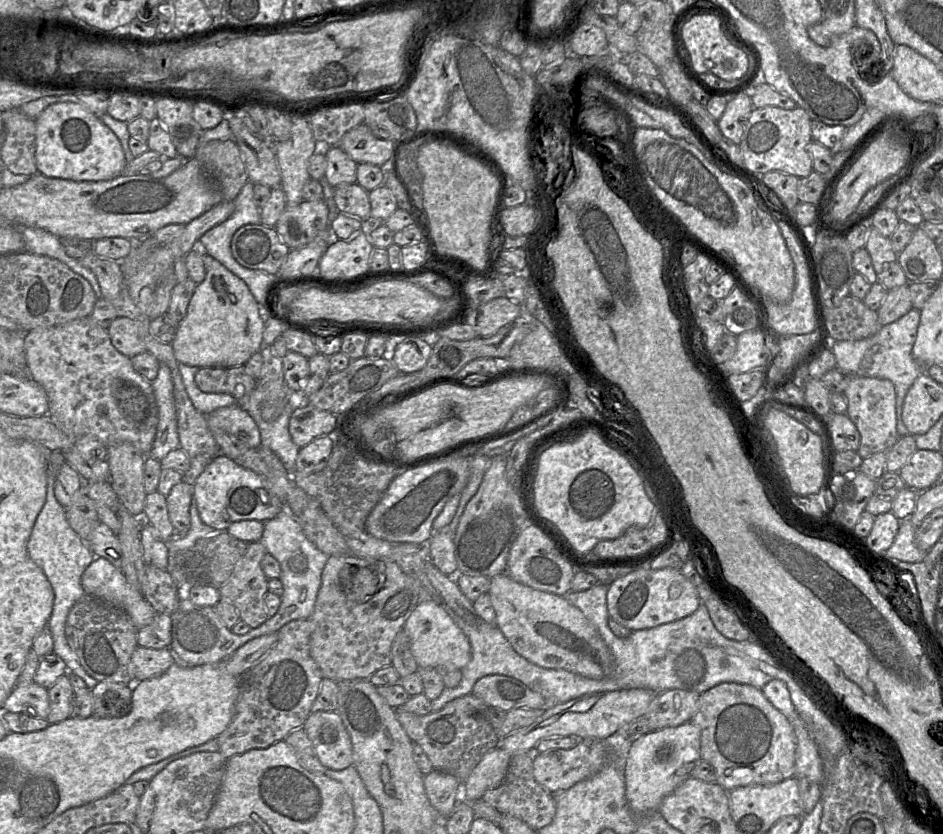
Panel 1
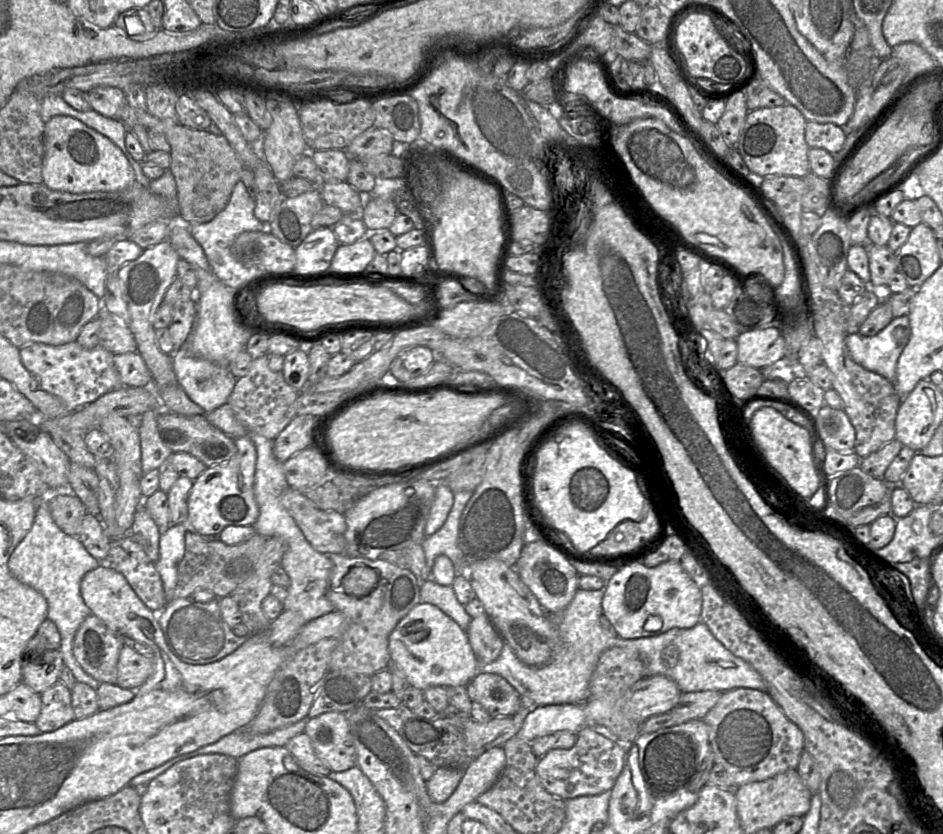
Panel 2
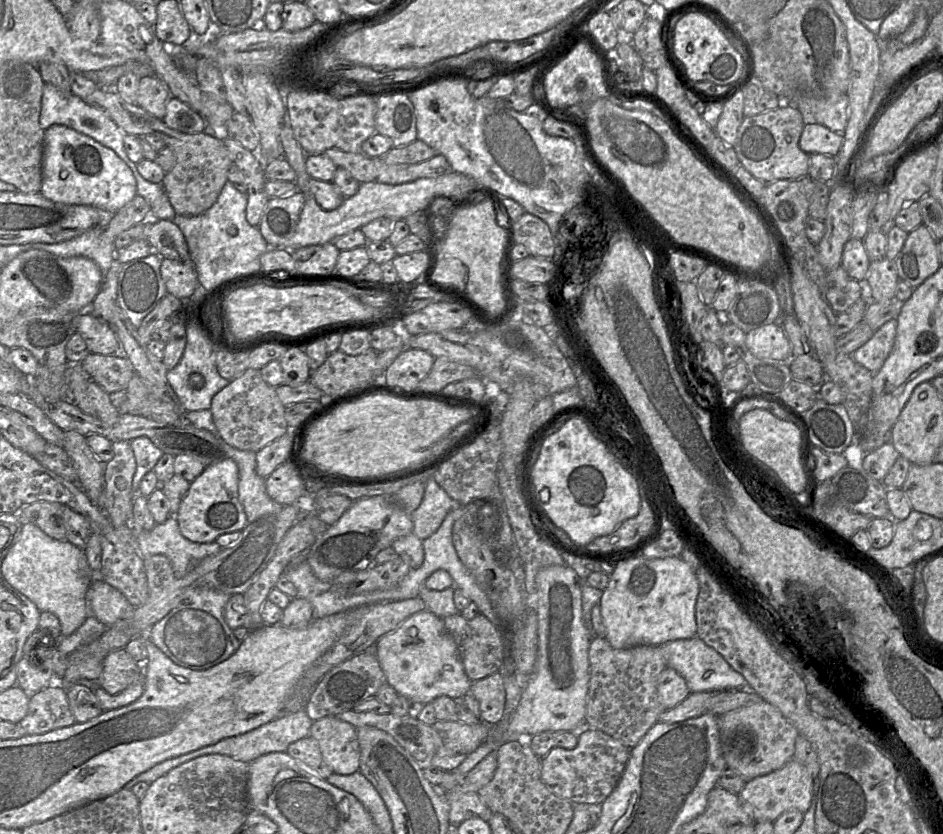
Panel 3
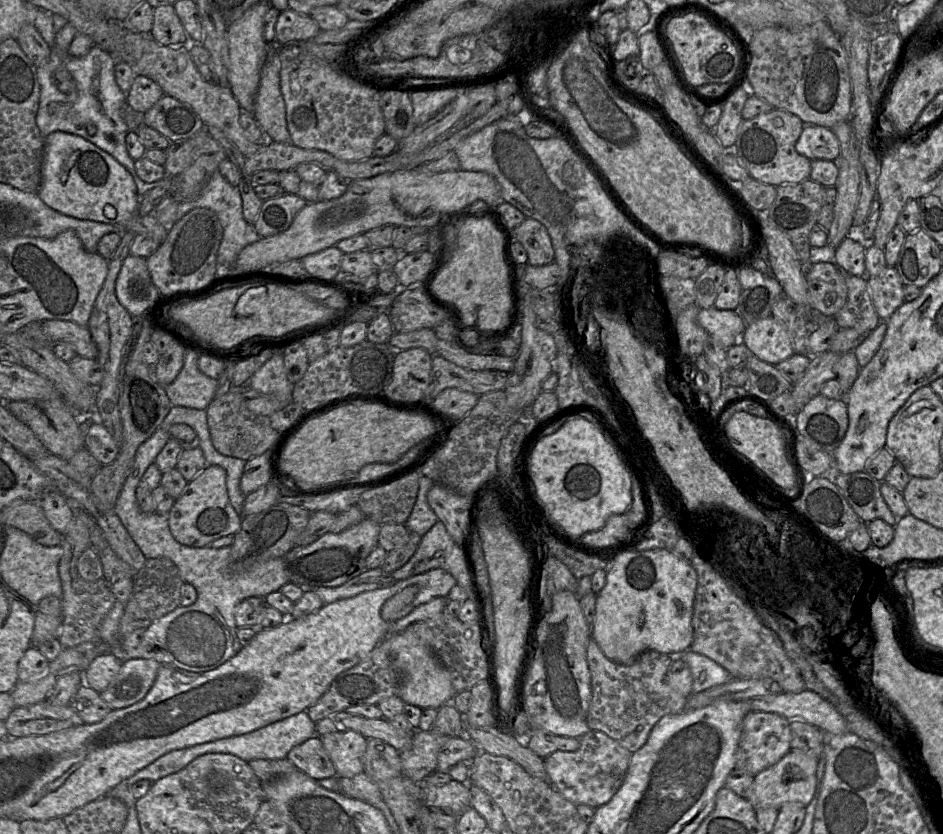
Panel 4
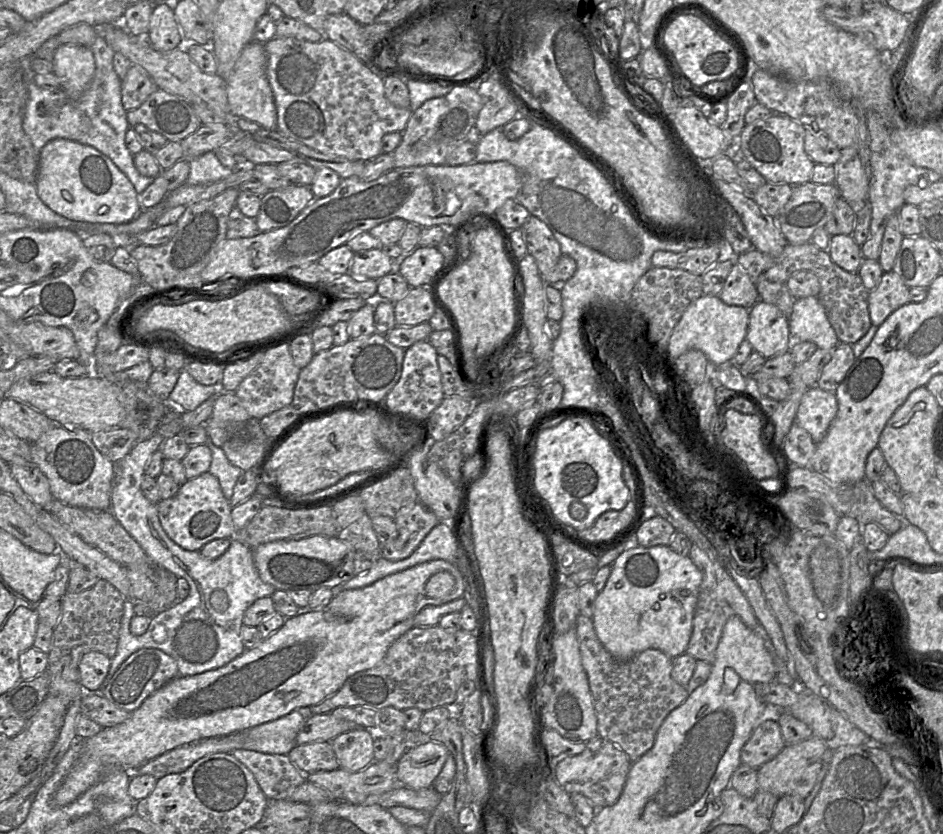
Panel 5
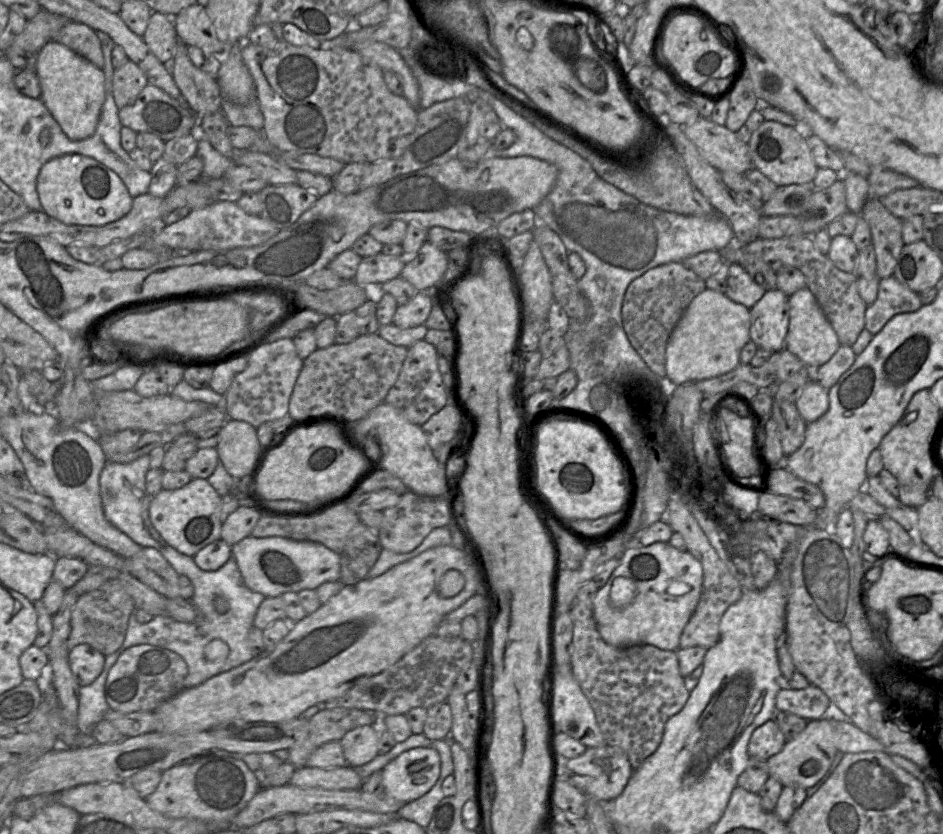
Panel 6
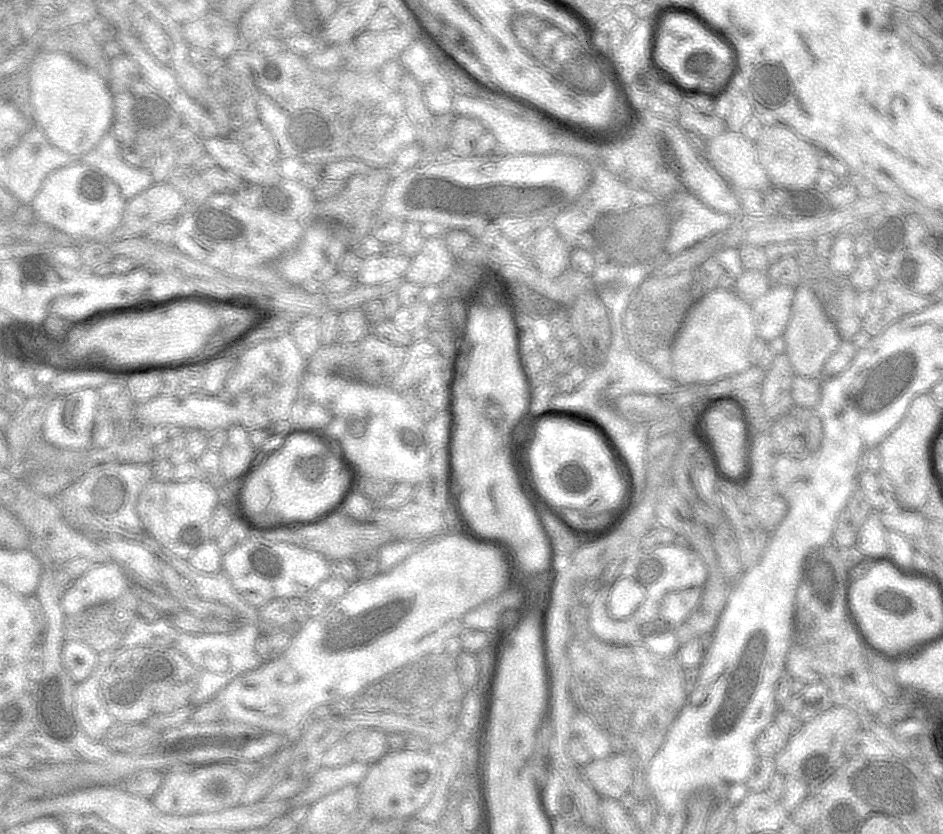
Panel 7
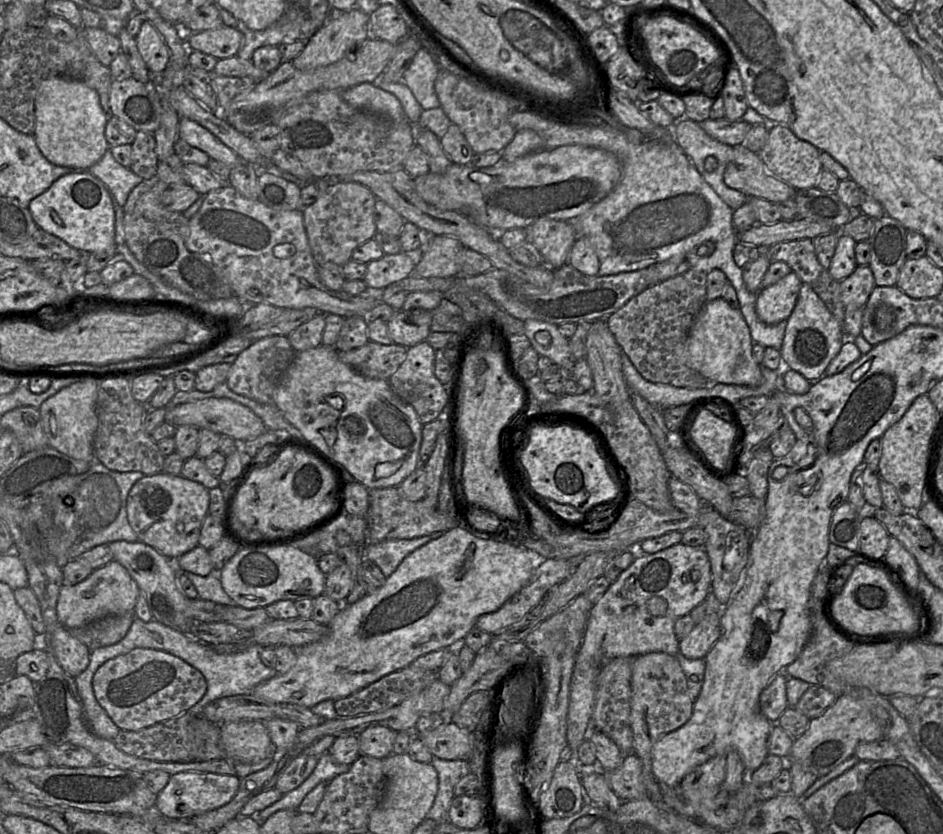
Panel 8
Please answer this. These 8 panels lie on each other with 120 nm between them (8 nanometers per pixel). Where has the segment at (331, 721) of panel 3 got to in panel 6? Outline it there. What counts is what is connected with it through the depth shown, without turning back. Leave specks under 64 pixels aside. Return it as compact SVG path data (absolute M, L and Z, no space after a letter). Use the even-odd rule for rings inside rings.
M377 725L361 726L347 732L339 741L347 765L355 768L372 761L379 754L379 733Z

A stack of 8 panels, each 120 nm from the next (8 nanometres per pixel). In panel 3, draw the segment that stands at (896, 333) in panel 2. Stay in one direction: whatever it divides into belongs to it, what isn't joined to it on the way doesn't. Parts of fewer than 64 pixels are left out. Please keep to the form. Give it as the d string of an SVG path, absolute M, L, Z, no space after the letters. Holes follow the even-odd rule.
M897 319L882 325L872 338L858 348L851 356L860 365L877 373L893 350L897 332Z

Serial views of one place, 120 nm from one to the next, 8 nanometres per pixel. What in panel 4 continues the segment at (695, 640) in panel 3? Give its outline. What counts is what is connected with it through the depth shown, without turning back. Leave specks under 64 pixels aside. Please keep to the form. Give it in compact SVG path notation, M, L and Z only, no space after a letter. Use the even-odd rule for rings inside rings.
M690 649L683 653L682 659L691 670L692 693L698 693L734 679L725 668Z

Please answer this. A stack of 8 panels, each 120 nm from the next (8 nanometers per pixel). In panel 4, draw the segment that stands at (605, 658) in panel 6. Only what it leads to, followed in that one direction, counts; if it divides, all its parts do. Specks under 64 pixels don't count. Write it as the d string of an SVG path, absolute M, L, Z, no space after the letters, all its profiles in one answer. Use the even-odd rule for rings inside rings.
M590 638L587 662L592 686L587 712L588 726L590 730L601 731L618 741L631 753L646 743L650 731L660 718L685 710L688 697L674 690L667 682L667 672L672 663L668 654L649 650L643 652L634 663L623 665L608 659L595 640Z

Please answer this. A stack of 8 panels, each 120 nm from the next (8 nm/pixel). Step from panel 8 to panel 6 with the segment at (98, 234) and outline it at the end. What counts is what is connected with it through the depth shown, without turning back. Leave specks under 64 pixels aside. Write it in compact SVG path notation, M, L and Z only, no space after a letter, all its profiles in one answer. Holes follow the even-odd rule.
M80 154L63 155L46 162L37 178L37 193L42 212L66 225L104 226L124 217L133 201L116 173Z

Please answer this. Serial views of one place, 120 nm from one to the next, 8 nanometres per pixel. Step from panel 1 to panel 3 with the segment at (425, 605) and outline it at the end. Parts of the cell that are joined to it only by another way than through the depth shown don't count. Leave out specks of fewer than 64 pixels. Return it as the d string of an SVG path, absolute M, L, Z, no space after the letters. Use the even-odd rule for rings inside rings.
M428 610L414 613L396 629L382 636L374 647L386 681L398 695L408 700L430 704L440 696L461 700L470 692L468 678L457 645L445 628L443 618Z

